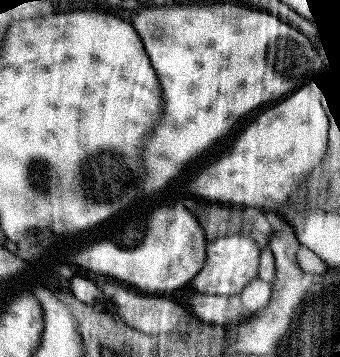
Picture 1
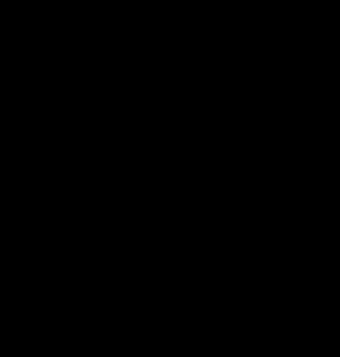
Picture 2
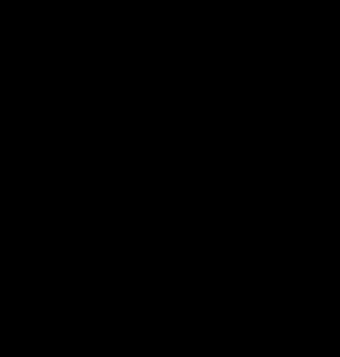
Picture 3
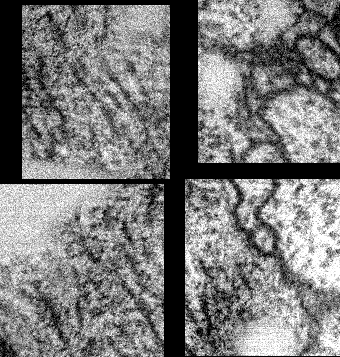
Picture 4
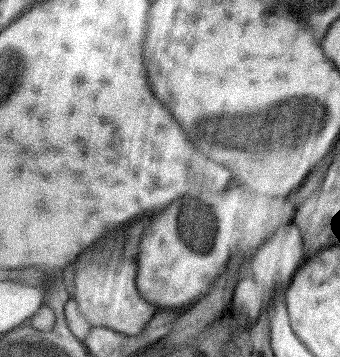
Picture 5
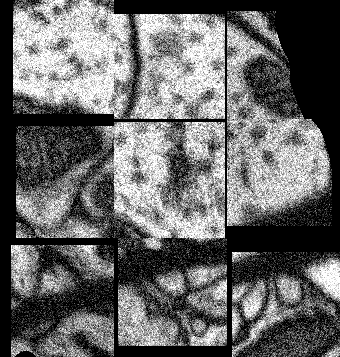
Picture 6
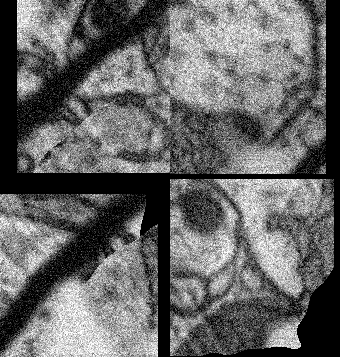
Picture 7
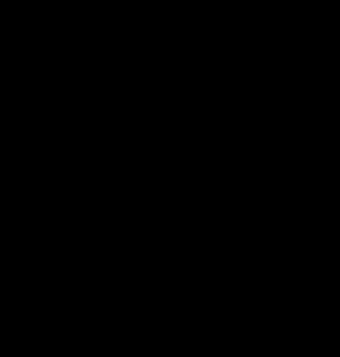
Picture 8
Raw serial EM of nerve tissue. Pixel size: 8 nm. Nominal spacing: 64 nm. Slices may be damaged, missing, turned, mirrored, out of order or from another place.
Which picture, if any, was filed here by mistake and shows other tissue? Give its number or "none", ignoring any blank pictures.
4

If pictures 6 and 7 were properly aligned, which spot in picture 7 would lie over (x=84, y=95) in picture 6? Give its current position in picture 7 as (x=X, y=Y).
(x=252, y=104)

